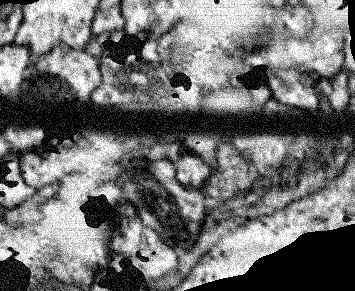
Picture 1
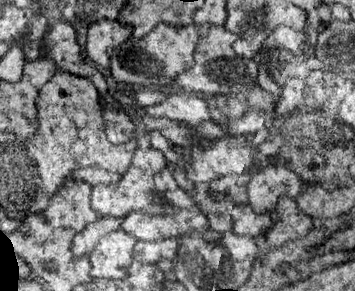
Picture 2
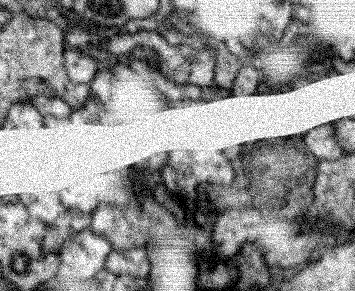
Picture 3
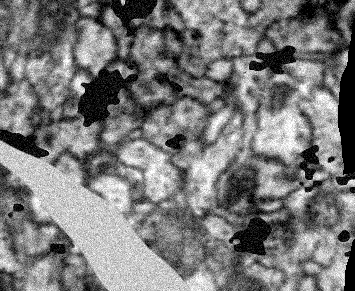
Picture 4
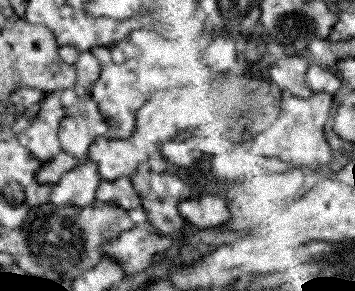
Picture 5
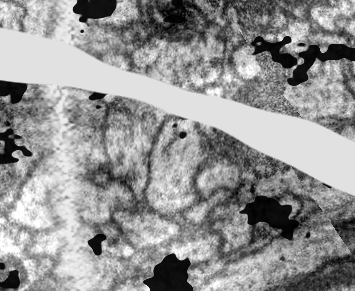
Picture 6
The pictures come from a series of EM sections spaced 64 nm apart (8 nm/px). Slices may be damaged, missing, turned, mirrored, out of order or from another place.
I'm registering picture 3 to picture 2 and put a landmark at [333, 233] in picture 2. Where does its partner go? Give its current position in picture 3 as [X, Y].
[294, 286]

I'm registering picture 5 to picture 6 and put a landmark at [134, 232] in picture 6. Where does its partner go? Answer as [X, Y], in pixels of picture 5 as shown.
[148, 184]

